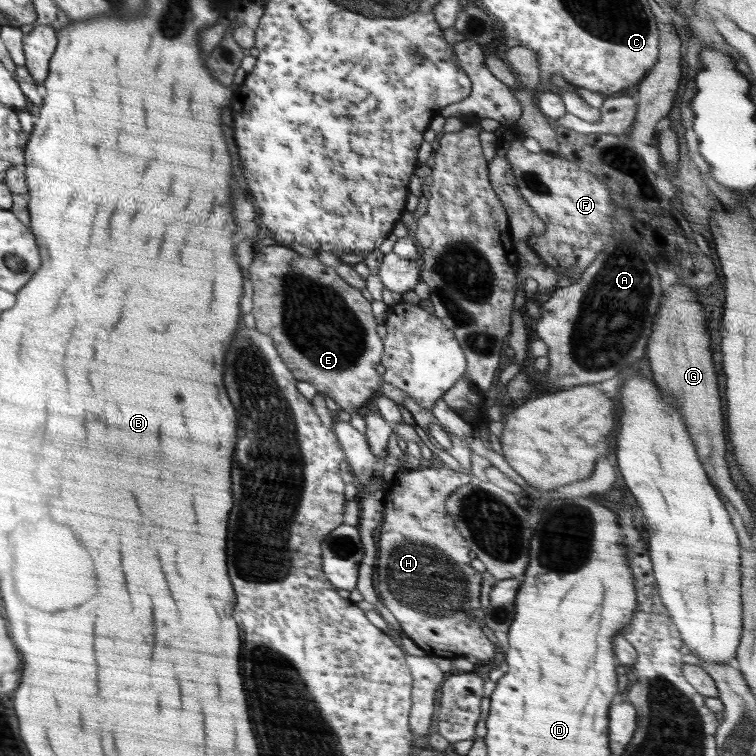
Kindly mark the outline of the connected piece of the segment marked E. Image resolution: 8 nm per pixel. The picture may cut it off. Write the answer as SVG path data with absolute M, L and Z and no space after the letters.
M282 245L266 246L256 249L254 262L250 264L250 280L254 286L254 310L256 328L262 334L272 334L274 346L280 358L286 362L290 372L298 381L312 383L322 395L327 394L348 411L362 406L369 398L378 395L383 380L376 370L381 362L383 339L376 333L376 320L371 303L364 298L360 289L350 286L336 274L335 268L326 266L317 257L300 255L294 249Z

